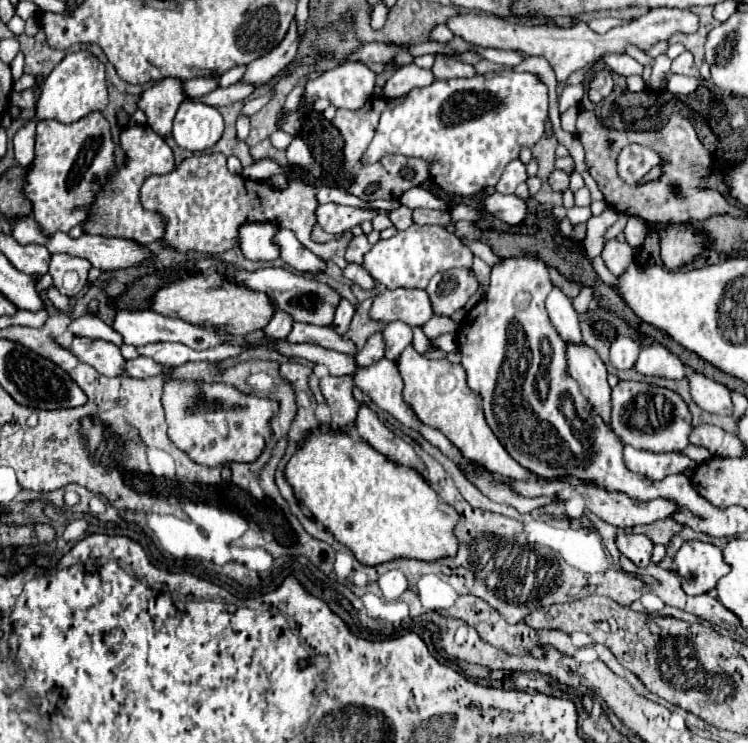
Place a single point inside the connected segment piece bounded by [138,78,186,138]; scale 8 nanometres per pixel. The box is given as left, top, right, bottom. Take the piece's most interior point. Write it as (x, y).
(160, 102)

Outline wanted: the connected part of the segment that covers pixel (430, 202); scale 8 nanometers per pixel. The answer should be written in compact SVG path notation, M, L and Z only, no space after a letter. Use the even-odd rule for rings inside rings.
M416 186L416 188L410 188L406 190L402 196L400 196L400 202L408 208L434 208L434 210L448 210L452 212L454 210L454 202L446 202L442 198L436 198L432 192Z

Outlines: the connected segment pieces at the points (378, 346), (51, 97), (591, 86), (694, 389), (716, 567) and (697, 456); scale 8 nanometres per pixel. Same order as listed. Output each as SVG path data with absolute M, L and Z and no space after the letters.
M374 334L366 342L366 346L362 348L362 352L356 354L356 362L360 366L370 366L370 364L378 362L382 356L384 356L384 340L382 340L382 334Z
M78 50L78 52L66 54L64 60L44 80L42 94L36 104L36 120L52 118L62 124L70 124L80 120L88 112L104 110L106 104L108 104L108 90L104 80L104 64L96 56L84 50Z
M596 70L588 82L588 98L596 104L612 92L612 74L610 70Z
M688 368L686 380L690 384L690 394L694 402L710 412L710 414L732 414L732 400L730 400L730 390L710 378L706 378L700 372L694 372Z
M684 542L674 556L674 570L680 576L682 590L688 596L698 596L714 590L716 582L730 572L722 560L722 550L714 544Z
M690 444L688 448L684 448L682 454L688 456L690 460L694 460L696 466L698 466L698 464L704 464L704 462L708 462L708 460L712 460L712 454L710 454L706 448L702 448L702 446L694 446L694 444Z

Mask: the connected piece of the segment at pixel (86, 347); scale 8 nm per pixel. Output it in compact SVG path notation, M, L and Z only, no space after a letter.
M76 338L70 346L70 352L90 364L92 368L96 368L96 372L100 372L102 376L124 376L124 364L126 360L120 354L120 348L104 342L104 340L92 340L92 338Z

